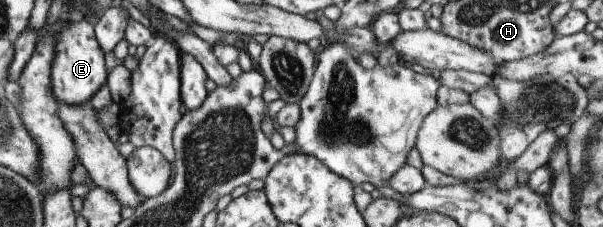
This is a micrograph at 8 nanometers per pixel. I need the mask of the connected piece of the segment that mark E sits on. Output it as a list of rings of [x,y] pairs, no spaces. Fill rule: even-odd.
[[[86,19],[67,21],[67,26],[55,36],[55,56],[51,62],[51,86],[57,102],[67,106],[83,106],[88,104],[102,86],[106,85],[107,68],[105,67],[104,52],[96,39],[94,26]]]

